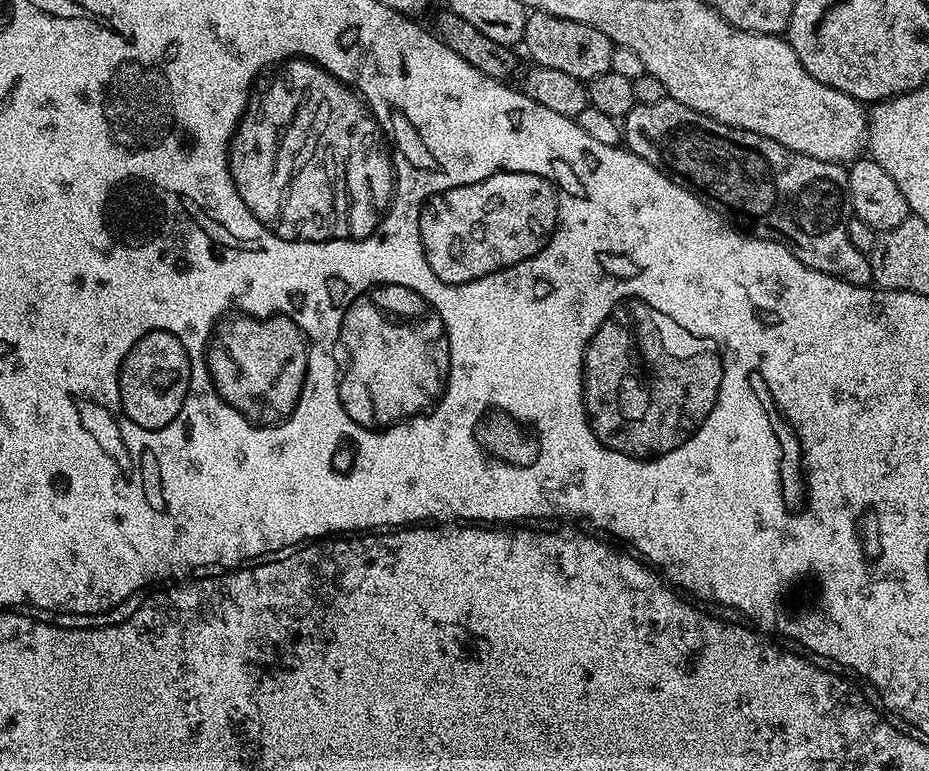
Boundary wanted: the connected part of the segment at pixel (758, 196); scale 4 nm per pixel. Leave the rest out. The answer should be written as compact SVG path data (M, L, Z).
M671 98L632 107L622 118L622 144L638 158L664 172L666 178L690 190L707 208L714 209L747 235L786 246L798 262L822 270L822 274L830 274L859 288L872 284L868 256L854 250L854 242L850 242L848 168L844 164L810 158L762 134L747 132L745 128L727 128L706 113L690 110L690 106L682 106L682 102Z

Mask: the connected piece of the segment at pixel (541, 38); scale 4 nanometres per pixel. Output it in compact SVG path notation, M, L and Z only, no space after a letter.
M537 11L529 15L522 41L522 48L532 55L533 65L541 64L550 70L562 70L565 74L574 74L574 78L585 82L612 70L610 58L613 47L614 42L608 33L598 30L593 24L574 22L566 16Z

